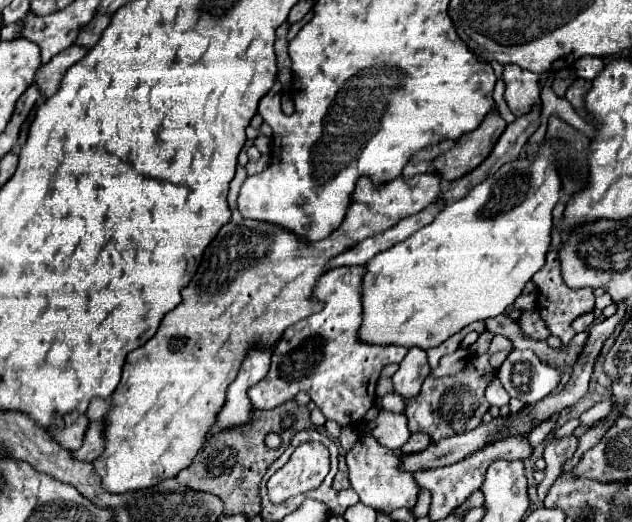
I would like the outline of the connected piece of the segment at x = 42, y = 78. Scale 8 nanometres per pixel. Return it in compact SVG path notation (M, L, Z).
M72 45L68 49L64 49L62 53L58 53L56 57L52 57L48 63L44 63L34 77L34 85L40 89L40 93L44 97L52 97L58 91L58 85L64 77L64 73L68 71L68 67L72 67L76 61L80 61L80 57L86 53L86 49Z

